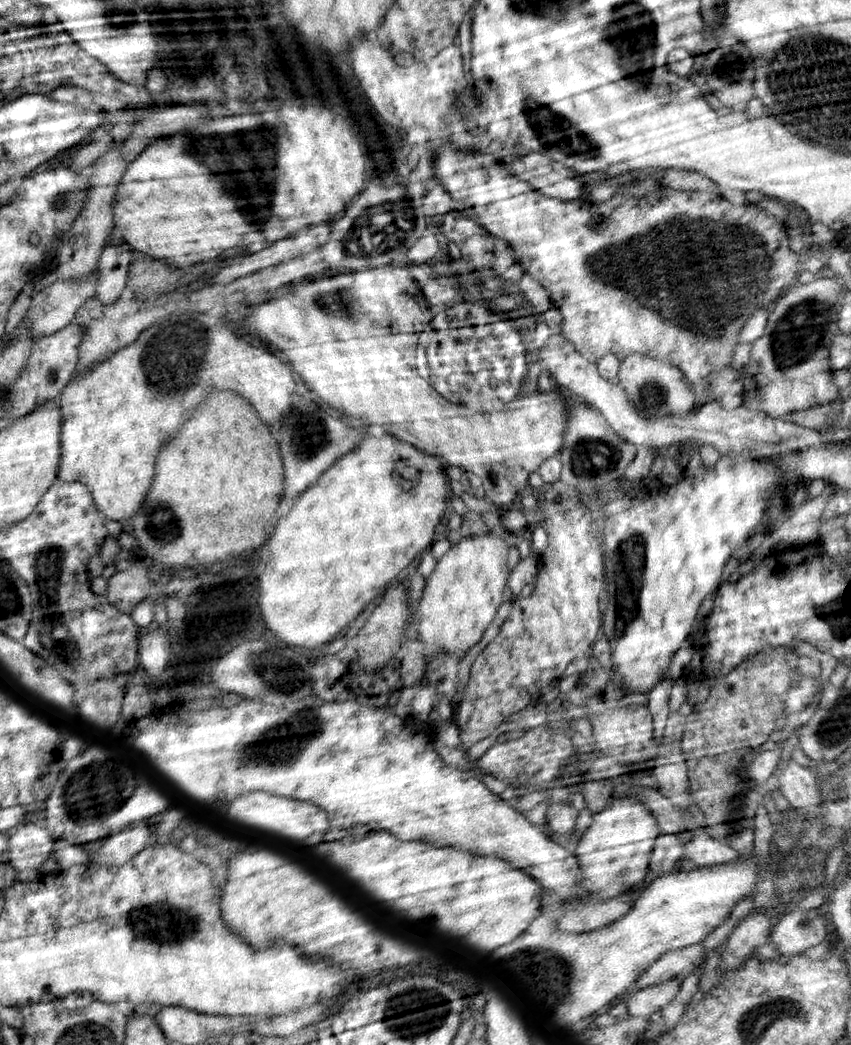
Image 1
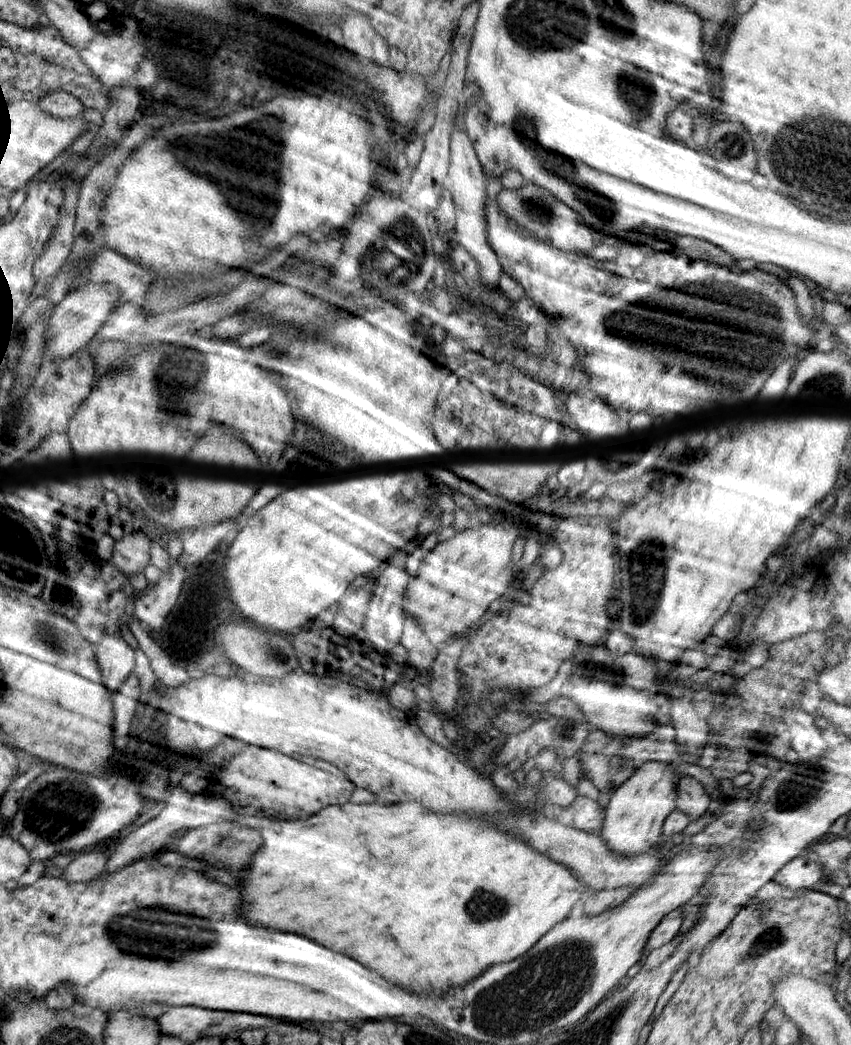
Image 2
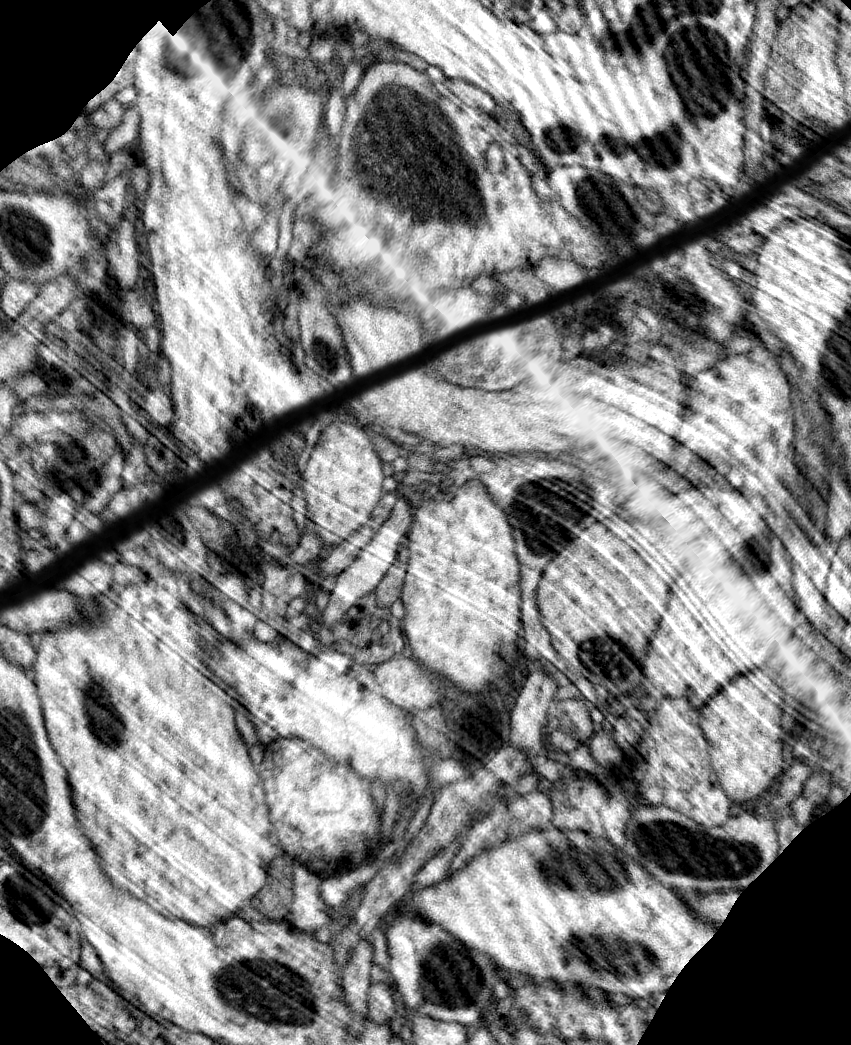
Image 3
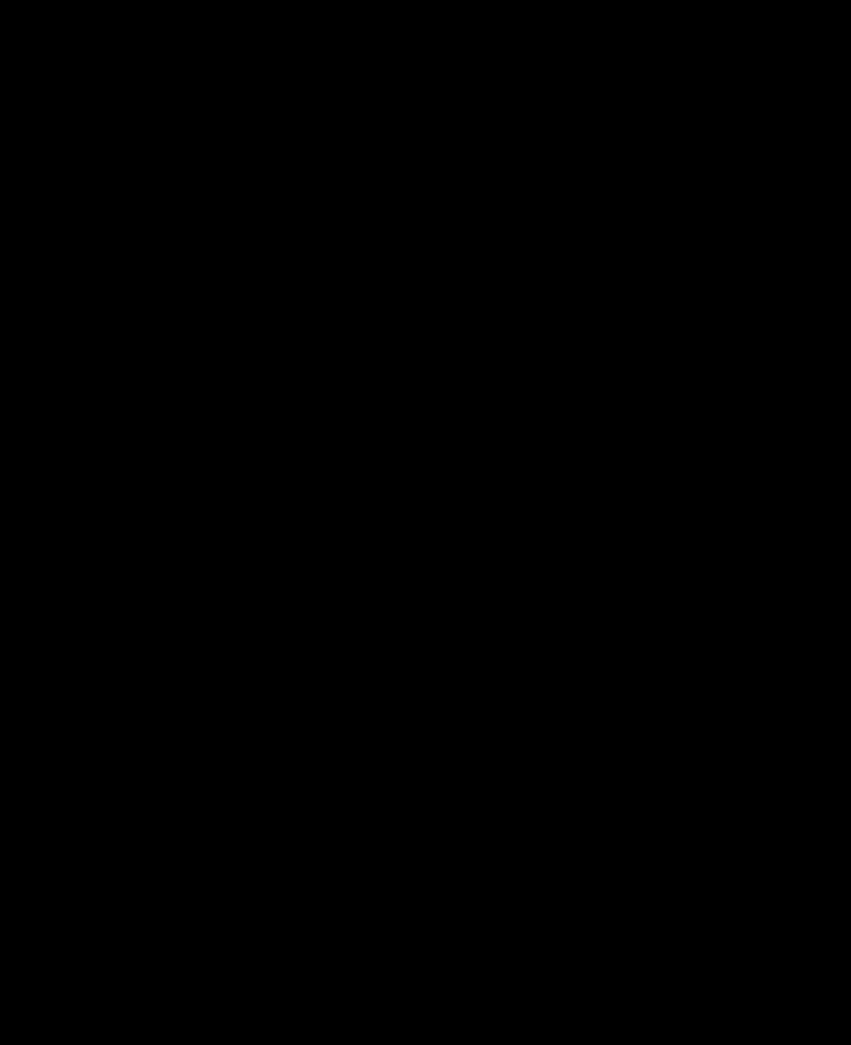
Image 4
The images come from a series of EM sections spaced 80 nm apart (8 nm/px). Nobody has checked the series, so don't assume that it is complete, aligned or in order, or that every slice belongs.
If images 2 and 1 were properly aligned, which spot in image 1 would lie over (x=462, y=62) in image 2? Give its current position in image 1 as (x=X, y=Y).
(x=469, y=52)

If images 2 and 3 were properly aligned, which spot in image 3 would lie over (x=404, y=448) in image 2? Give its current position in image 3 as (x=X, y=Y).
(x=522, y=422)

